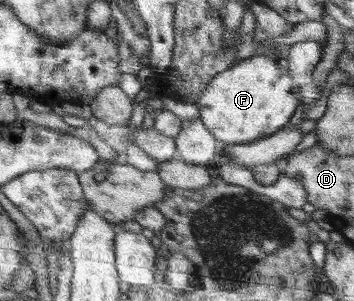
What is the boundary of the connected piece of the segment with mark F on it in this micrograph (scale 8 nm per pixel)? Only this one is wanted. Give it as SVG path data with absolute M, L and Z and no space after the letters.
M248 57L216 74L196 101L202 123L220 144L243 144L268 137L289 123L300 103L300 87L275 58Z

